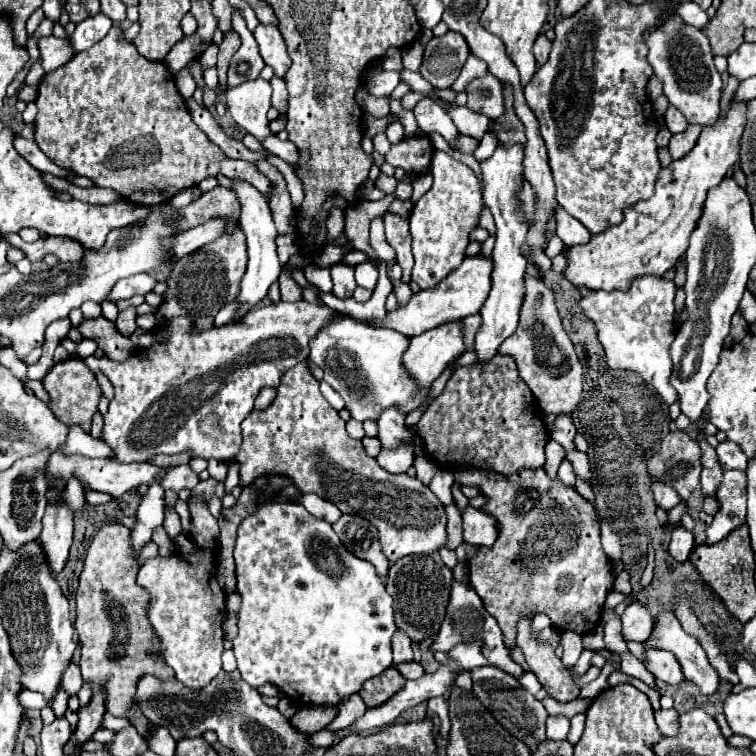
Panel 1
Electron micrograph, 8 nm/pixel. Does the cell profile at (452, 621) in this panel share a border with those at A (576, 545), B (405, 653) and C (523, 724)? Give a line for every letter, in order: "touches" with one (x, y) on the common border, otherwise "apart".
A: touches (490, 614)
B: apart
C: touches (505, 670)

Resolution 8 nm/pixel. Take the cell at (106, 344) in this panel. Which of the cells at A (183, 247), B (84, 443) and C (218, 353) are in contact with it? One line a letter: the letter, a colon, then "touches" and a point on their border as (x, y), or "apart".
A: apart
B: apart
C: touches (119, 362)

